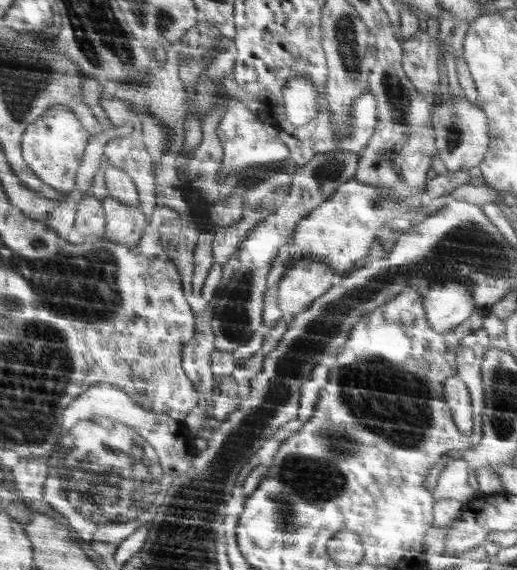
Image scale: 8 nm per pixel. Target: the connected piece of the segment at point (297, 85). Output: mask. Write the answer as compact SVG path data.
M300 76L287 81L282 97L285 99L288 127L309 124L317 116L318 90L311 79Z

